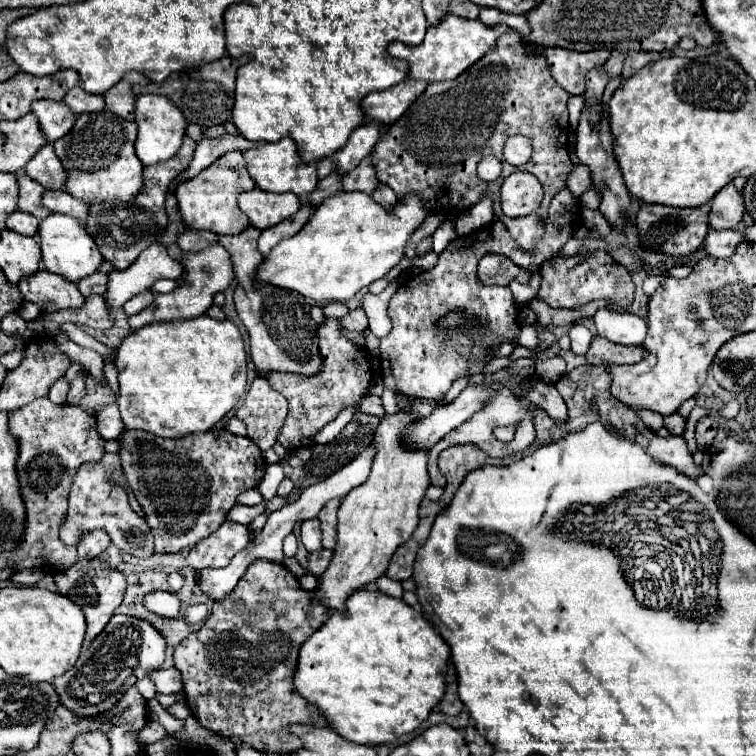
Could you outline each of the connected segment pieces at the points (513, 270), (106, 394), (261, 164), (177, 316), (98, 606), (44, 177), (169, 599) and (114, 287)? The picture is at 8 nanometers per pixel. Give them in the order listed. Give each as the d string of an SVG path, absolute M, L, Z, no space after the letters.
M486 254L478 263L478 278L486 285L509 285L511 280L528 284L534 272L516 266L508 256Z
M80 370L78 376L86 380L86 394L80 400L80 406L88 414L98 416L104 406L108 406L108 404L112 404L116 400L116 394L112 392L112 388L110 388L110 384L106 380L102 380L102 382L96 380L88 370Z
M282 138L280 142L274 142L274 144L262 144L258 148L244 152L244 156L248 160L248 172L260 190L292 192L300 198L306 198L310 192L314 192L318 184L316 162L304 162L292 138Z
M214 244L198 254L184 252L184 266L192 266L192 270L188 268L188 276L180 288L176 288L168 294L158 294L156 300L152 302L152 306L148 306L142 312L128 318L128 324L134 330L148 326L148 324L156 324L156 322L176 322L176 320L198 318L198 316L206 314L206 310L212 306L214 294L226 290L230 286L230 282L234 280L234 270L230 268L230 256L222 244Z
M100 558L82 560L82 562L74 564L72 568L64 570L64 572L56 572L54 582L56 582L56 588L58 588L60 594L68 596L74 604L78 604L82 608L82 612L86 616L86 624L88 624L88 630L86 630L86 636L84 636L86 644L90 644L104 630L104 626L112 618L114 610L120 606L124 590L126 590L124 574L120 574L116 568L110 568Z
M50 144L42 146L36 152L36 156L26 164L24 172L26 176L42 184L46 190L62 190L62 184L66 182L66 172Z
M164 590L150 592L144 598L144 604L148 610L152 610L160 616L166 616L166 618L176 618L180 614L180 600L172 592L164 592Z
M154 244L138 256L138 260L128 270L114 270L108 274L108 286L104 300L108 308L122 308L132 296L150 290L150 286L160 278L180 278L182 266L172 260L164 244Z

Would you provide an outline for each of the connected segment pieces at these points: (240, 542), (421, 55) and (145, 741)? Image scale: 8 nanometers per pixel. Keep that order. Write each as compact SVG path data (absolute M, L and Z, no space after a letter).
M225 521L214 536L198 542L186 556L186 564L192 570L202 570L210 566L228 566L232 556L248 548L250 532L248 526Z
M446 16L436 26L428 26L426 38L418 46L406 46L402 42L392 42L388 46L388 54L392 58L406 60L410 70L410 80L420 80L426 84L432 82L446 82L460 76L468 66L472 66L478 58L482 58L486 52L490 52L496 46L496 40L500 34L508 32L508 26L484 26L480 20L462 20L460 16Z
M148 722L140 732L138 732L138 744L146 748L148 744L154 744L166 736L166 730L158 722Z

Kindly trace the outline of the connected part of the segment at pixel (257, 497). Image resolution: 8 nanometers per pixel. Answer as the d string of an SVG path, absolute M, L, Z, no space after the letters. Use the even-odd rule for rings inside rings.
M252 488L250 492L242 492L242 496L238 496L238 504L246 504L246 506L256 506L262 500L264 498L262 498L262 494L256 488Z

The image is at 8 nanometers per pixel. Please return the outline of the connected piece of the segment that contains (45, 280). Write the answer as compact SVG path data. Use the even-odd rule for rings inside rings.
M46 270L24 276L18 282L18 290L22 292L24 300L36 304L42 314L62 308L78 308L84 304L84 296L74 282L54 276Z

